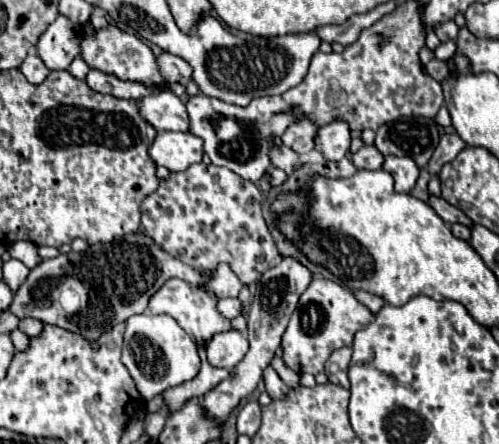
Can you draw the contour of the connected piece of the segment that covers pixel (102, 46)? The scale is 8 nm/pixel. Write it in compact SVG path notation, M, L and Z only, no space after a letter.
M108 24L98 32L90 32L90 28L82 28L80 40L80 56L88 64L88 68L98 68L100 72L118 76L118 80L142 80L142 84L154 84L154 90L160 92L158 84L166 84L162 72L158 72L158 60L152 48L134 34L120 30L116 24Z

